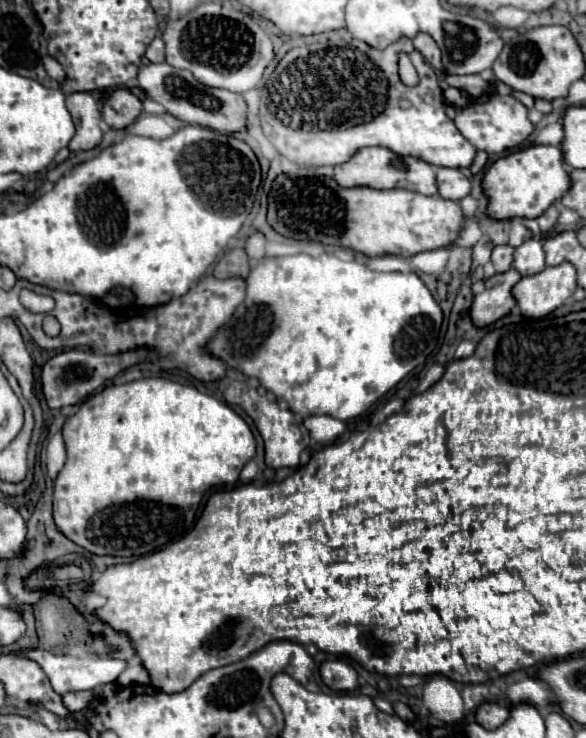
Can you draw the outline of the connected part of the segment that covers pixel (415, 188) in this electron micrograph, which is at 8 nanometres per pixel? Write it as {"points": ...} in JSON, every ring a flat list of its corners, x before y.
{"points":[[362,148,358,150,346,164,334,168,334,178,344,188,366,186,374,190,390,190,390,188,404,188,412,192,420,192,426,196,438,194,436,188,436,172,424,160,412,156,398,156,388,148]]}

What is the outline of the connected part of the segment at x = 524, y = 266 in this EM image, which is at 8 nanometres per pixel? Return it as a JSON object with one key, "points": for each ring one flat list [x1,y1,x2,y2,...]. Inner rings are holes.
{"points":[[526,240,522,246,514,250,512,268,518,270,522,276,538,274,546,268,544,264,544,250,538,240]]}

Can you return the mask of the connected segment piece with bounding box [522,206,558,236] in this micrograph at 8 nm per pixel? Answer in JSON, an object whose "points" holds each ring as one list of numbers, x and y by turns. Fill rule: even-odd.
{"points":[[550,206,542,216,534,218,534,220,522,220,522,224,528,230,532,230,534,236,546,236,548,230,556,224,556,220,558,220,558,208,556,206]]}

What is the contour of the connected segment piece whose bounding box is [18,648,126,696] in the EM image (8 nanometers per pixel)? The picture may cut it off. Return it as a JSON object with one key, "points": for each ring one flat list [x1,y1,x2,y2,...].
{"points":[[28,648,28,650,18,650,24,658,36,662,44,674,48,676,52,688,56,694,64,696,68,692,74,692,74,690,96,690,100,688,102,684,106,682,114,682,120,672,124,670,126,662,124,660,114,660,114,658,78,658,78,656,68,656,68,654,52,654,48,650,40,650,40,648]]}

